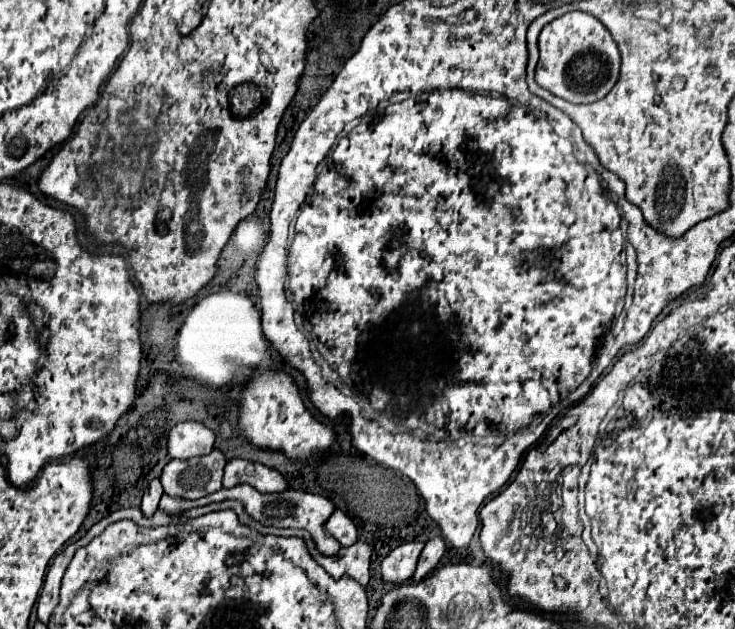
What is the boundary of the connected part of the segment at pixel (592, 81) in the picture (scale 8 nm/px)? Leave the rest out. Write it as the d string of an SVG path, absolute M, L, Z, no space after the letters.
M570 11L548 23L540 33L538 45L540 61L536 67L536 83L570 103L598 101L618 81L618 45L604 29L604 25L584 11Z

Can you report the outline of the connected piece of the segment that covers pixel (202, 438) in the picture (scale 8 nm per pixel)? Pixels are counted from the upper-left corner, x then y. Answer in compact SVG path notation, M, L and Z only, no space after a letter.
M184 421L172 427L168 437L168 455L189 459L208 455L214 449L214 433L198 421Z

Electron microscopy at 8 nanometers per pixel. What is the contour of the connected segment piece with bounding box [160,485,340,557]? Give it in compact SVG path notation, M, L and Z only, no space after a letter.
M236 485L232 489L220 489L218 493L212 493L212 495L206 495L202 499L196 499L196 501L186 501L186 499L178 499L178 497L170 497L170 495L162 495L160 499L160 509L170 513L170 515L176 515L176 513L182 513L186 509L192 509L192 507L202 507L202 505L208 505L208 503L214 503L214 501L226 501L226 499L238 499L242 501L246 513L250 517L254 517L256 521L260 521L262 525L272 525L272 527L296 527L296 529L306 529L310 531L314 543L318 545L318 551L320 553L326 553L328 557L338 553L340 551L340 545L334 537L326 535L324 529L322 529L322 523L330 517L330 513L334 511L334 503L320 497L320 495L312 495L312 493L304 493L304 491L296 491L296 489L288 489L284 493L276 493L276 495L264 495L264 493L258 493L254 487L250 485Z

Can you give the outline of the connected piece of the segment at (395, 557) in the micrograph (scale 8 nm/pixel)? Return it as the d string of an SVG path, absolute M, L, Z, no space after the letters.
M404 543L400 547L396 547L394 551L390 551L382 563L380 563L380 571L382 571L382 579L386 583L404 583L412 577L418 555L422 551L424 543Z

